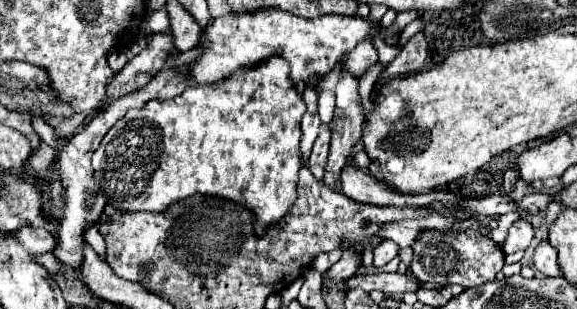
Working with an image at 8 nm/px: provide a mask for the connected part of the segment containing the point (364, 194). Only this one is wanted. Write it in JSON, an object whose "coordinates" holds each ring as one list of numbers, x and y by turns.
{"coordinates":[[353,163,345,165,345,171,341,173,341,187,343,193,359,203,369,205,429,205,433,201,453,201,459,197,459,193,429,193,429,195,405,195,393,189,391,185,371,177,365,171,359,171]]}

